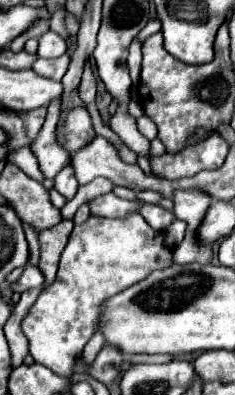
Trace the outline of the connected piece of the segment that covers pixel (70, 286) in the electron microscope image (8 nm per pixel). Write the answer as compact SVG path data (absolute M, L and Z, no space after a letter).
M137 212L127 214L123 218L101 218L101 216L89 216L87 222L77 224L69 236L69 242L61 254L57 278L51 286L43 288L37 296L35 304L29 308L27 316L23 318L23 334L27 334L29 342L29 354L35 358L35 362L47 366L59 376L71 376L71 368L81 360L83 346L89 342L89 338L95 334L97 324L97 304L101 304L105 298L111 298L119 294L121 290L133 286L135 282L147 278L155 270L163 270L173 266L171 260L173 250L165 244L165 234L153 230L143 216Z

